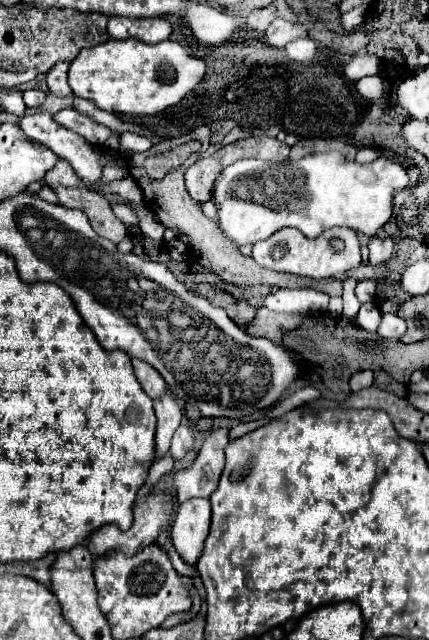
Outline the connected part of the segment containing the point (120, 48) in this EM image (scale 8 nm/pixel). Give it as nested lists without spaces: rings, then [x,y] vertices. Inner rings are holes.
[[[140,39],[106,41],[82,49],[70,63],[68,83],[76,97],[92,101],[98,109],[122,115],[156,115],[182,101],[204,77],[204,61],[190,55],[186,47],[174,41],[158,45]]]

